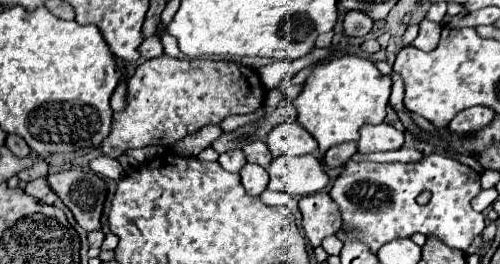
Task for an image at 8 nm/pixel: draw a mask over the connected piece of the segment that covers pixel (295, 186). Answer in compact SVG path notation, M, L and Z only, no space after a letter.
M282 155L276 157L268 169L270 191L284 191L290 197L312 195L328 185L328 175L316 155Z

